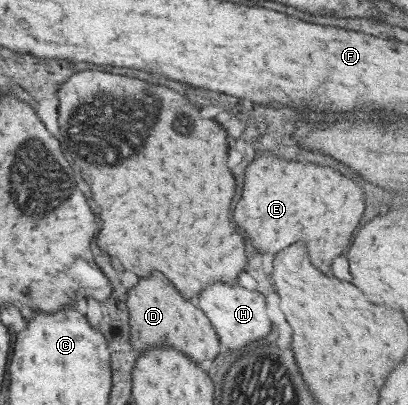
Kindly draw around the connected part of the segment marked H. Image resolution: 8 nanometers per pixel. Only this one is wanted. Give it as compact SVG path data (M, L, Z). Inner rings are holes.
M210 284L202 290L198 298L200 310L210 318L214 330L218 335L219 345L222 352L240 354L248 346L252 346L256 340L266 338L270 334L270 318L266 314L266 298L258 292L248 292L240 286L230 284Z

